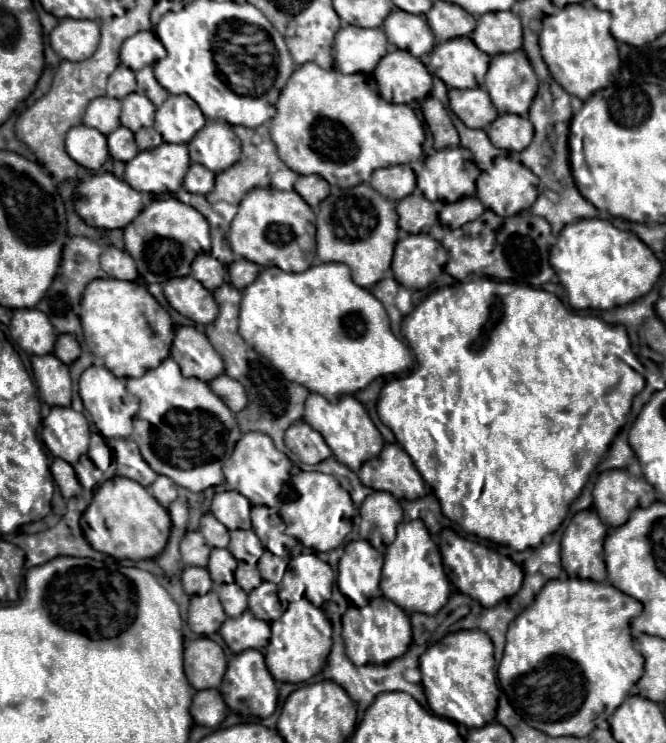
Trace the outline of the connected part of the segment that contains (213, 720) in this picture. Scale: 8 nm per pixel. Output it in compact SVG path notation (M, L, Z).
M200 690L194 694L190 714L196 724L200 726L218 726L226 718L226 704L218 690Z

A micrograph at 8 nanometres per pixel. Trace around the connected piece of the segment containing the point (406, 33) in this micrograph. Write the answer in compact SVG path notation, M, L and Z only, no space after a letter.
M392 10L384 20L382 28L390 44L400 50L408 50L416 58L430 54L430 50L434 48L434 34L428 22L416 14Z

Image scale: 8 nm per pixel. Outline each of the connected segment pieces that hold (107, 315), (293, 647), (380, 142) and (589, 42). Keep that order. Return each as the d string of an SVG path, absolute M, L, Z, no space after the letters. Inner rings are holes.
M116 278L92 280L84 290L78 315L90 352L118 378L138 378L170 354L172 318L146 286Z
M305 597L292 602L288 610L272 626L272 638L266 646L266 666L274 680L300 684L318 674L332 648L332 627L324 611Z
M306 62L294 70L292 78L288 78L276 104L276 116L270 122L270 136L278 148L278 156L290 170L296 174L318 174L328 184L338 188L368 182L372 172L378 168L410 164L422 156L422 122L416 118L410 106L384 102L372 74L346 76L334 68L324 70L314 62Z
M592 4L564 6L558 14L544 18L540 32L542 58L556 82L572 96L586 100L596 90L610 86L614 72L618 72L620 58L616 40L610 34L610 14Z

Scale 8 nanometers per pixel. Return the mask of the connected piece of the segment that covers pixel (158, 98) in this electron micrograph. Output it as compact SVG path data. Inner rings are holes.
M146 66L142 70L136 72L136 80L138 80L138 92L146 94L154 106L160 106L170 94L158 84L158 80L154 78L154 72L152 72L152 66Z

